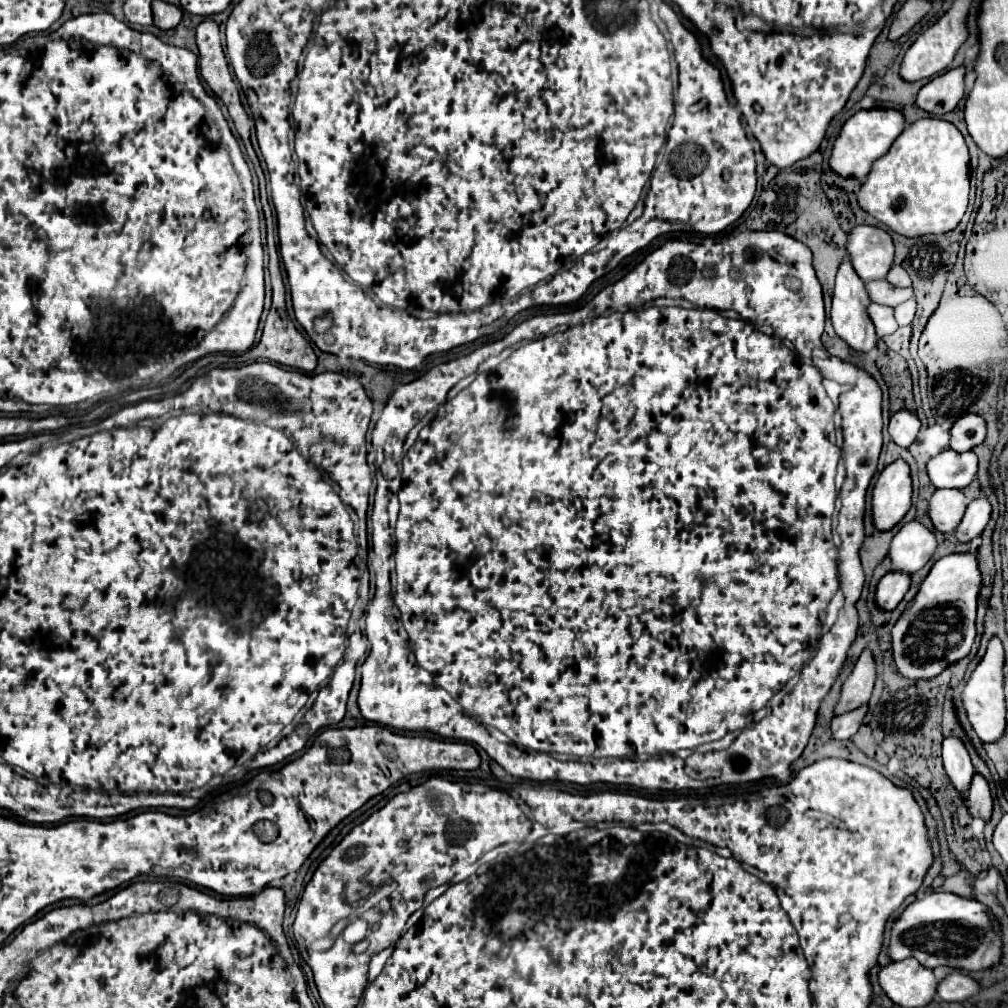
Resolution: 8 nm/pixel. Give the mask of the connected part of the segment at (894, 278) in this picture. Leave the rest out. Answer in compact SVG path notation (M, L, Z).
M891 266L891 270L889 270L889 274L887 274L885 280L887 280L889 284L893 284L893 286L899 286L899 288L911 286L911 278L909 278L907 272L903 272L903 268L899 268L899 266Z

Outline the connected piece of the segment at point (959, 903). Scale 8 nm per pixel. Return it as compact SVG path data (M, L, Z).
M933 892L911 902L893 922L887 956L893 962L917 958L925 968L949 966L975 972L999 962L1001 928L999 922L987 914L987 908L981 902L955 894Z

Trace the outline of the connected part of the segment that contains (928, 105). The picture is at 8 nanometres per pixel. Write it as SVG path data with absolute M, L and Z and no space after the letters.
M961 66L945 72L943 76L933 78L919 90L915 106L929 114L935 114L935 116L953 112L965 92L963 78L965 78L965 68L961 68Z

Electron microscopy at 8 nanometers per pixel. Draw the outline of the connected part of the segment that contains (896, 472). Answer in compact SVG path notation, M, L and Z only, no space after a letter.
M899 458L889 464L873 488L873 526L877 532L891 530L911 508L909 466Z

